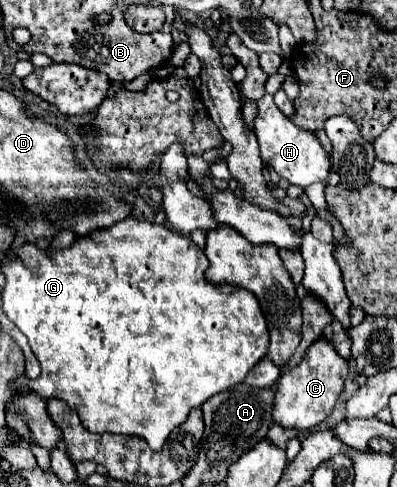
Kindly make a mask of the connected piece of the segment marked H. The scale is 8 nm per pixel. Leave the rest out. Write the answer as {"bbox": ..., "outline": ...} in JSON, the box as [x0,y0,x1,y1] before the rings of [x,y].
{"bbox":[256,95,332,187],"outline":[[[264,95],[258,101],[258,119],[256,119],[256,133],[258,133],[258,143],[260,143],[260,153],[262,161],[270,163],[276,173],[284,179],[288,179],[292,185],[308,187],[318,181],[326,181],[332,169],[330,155],[324,151],[322,143],[312,131],[296,127],[290,119],[282,115],[282,111],[276,107],[272,101],[272,95]]]}

